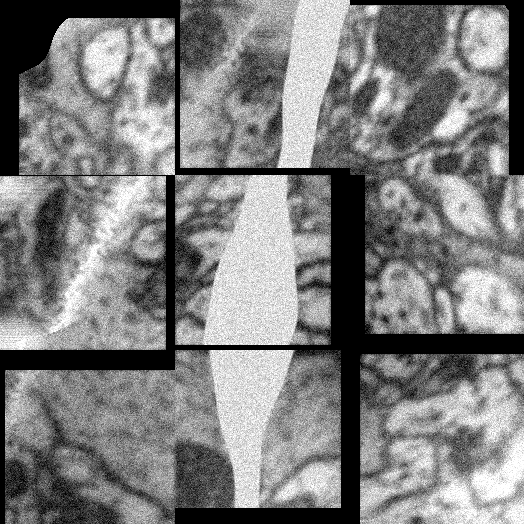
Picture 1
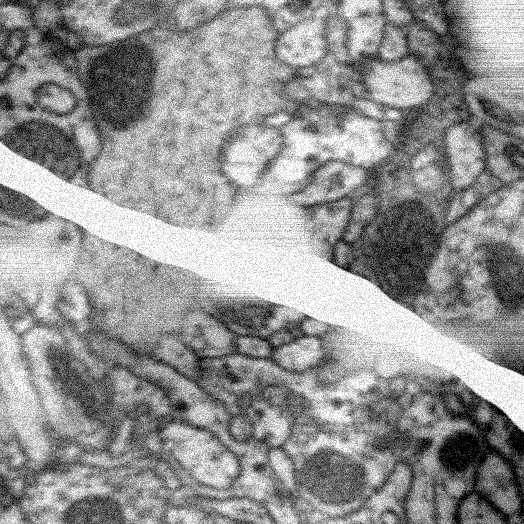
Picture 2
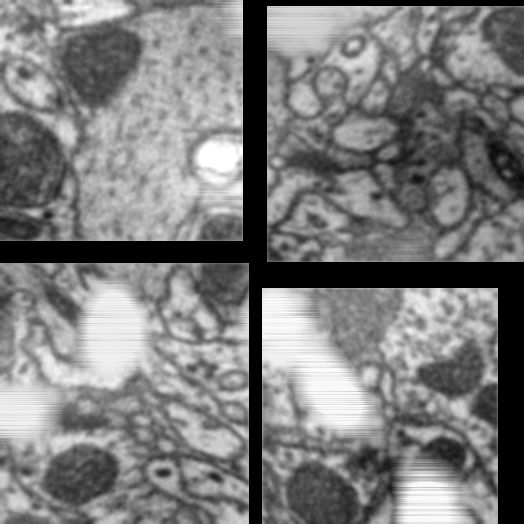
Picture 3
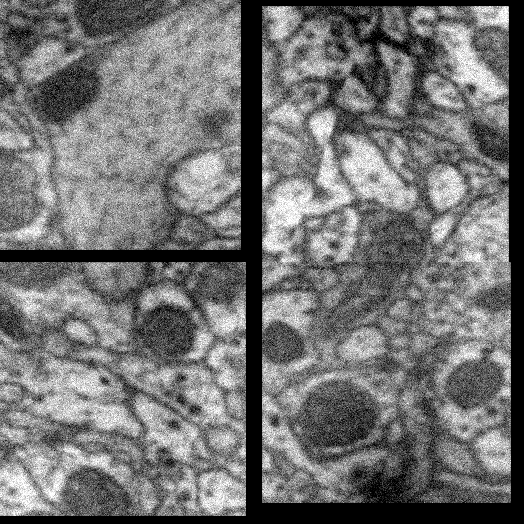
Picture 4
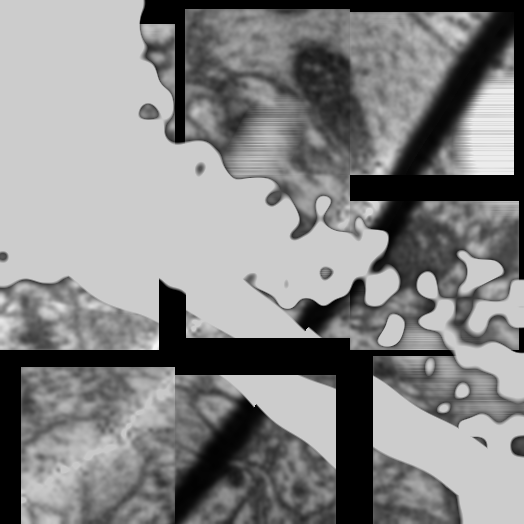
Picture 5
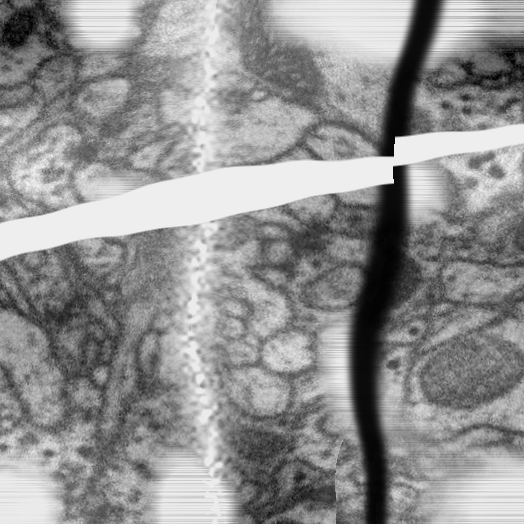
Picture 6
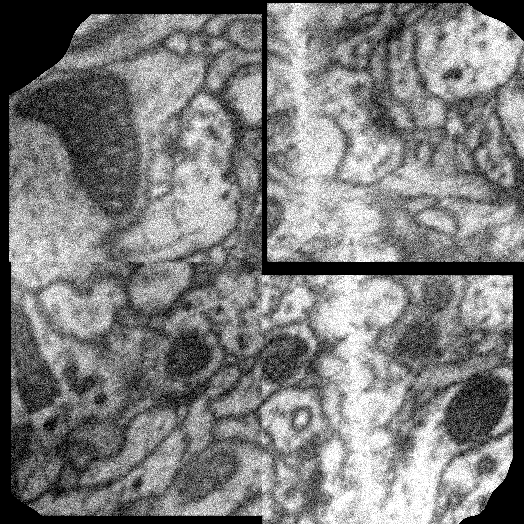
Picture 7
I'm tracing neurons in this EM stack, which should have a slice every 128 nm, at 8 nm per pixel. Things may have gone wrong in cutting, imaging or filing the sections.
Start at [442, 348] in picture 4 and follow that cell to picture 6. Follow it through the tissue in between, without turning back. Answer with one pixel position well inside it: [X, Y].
[61, 460]

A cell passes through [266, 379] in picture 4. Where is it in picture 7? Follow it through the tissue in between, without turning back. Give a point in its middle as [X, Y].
[378, 300]

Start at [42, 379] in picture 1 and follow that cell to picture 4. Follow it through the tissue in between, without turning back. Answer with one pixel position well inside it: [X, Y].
[188, 84]

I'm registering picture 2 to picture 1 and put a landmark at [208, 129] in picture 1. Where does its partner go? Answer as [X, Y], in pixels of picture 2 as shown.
[306, 411]

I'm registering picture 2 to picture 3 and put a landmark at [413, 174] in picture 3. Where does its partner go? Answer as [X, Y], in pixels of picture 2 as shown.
[425, 140]

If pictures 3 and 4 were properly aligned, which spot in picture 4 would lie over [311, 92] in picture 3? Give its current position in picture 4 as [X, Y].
[283, 68]

